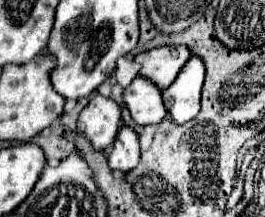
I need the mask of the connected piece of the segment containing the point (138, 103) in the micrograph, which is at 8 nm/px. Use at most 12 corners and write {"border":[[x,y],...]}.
{"border":[[137,76],[123,100],[141,126],[167,114],[161,90]]}

